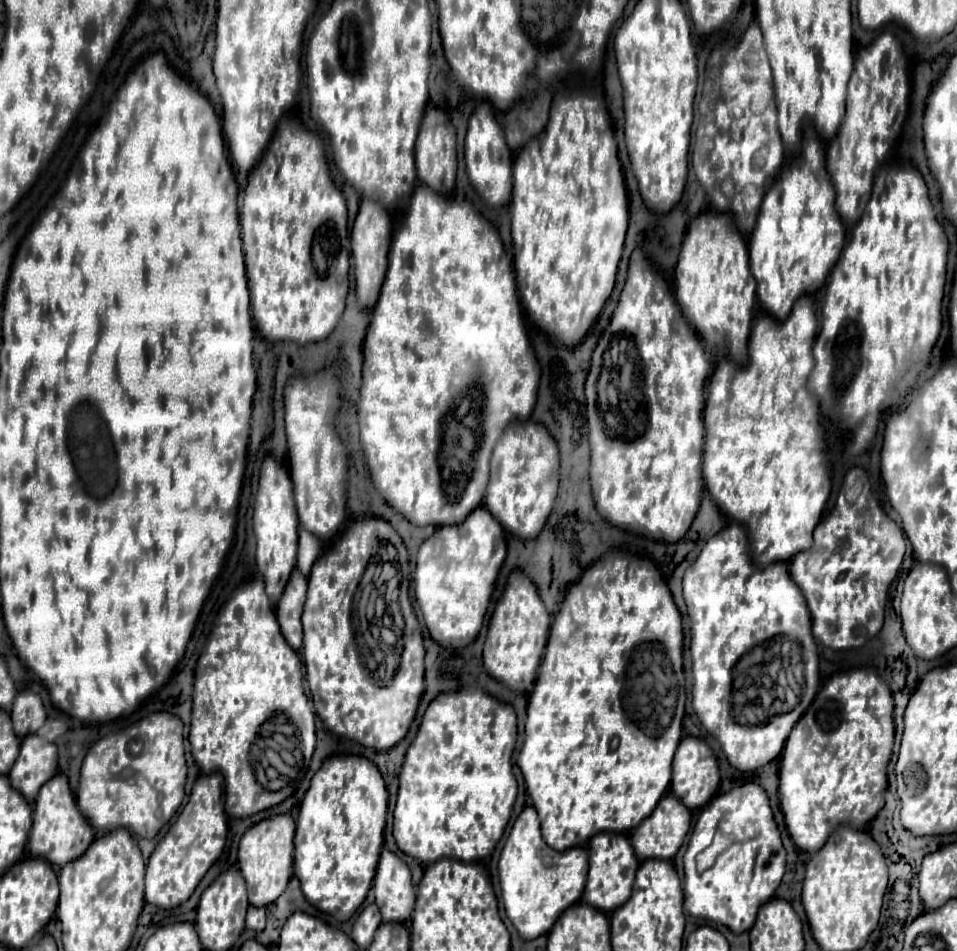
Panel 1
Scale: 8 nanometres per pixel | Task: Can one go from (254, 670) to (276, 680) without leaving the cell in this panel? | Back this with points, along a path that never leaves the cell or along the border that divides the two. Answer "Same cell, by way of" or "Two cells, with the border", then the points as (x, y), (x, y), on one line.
Same cell, by way of (269, 680)

